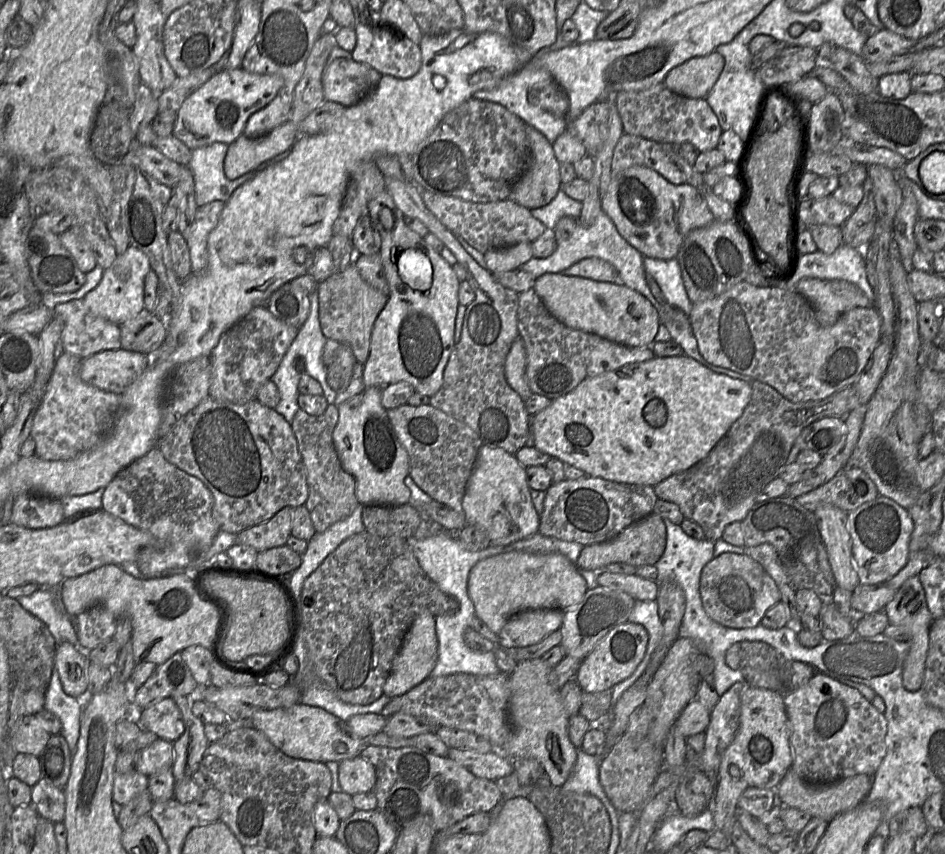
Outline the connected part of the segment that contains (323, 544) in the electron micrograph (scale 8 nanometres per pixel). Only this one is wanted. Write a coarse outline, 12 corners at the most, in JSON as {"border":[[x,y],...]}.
{"border":[[363,505],[309,541],[289,579],[299,603],[306,578],[347,538],[364,531]]}

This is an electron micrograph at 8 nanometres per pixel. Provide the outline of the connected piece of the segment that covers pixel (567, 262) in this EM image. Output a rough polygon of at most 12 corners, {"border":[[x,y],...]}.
{"border":[[604,211],[578,223],[551,256],[520,268],[538,278],[590,257],[608,261],[622,283],[653,296],[644,256]]}

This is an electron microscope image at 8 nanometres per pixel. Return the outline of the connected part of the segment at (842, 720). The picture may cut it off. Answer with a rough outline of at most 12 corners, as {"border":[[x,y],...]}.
{"border":[[815,673],[784,694],[790,768],[811,785],[875,774],[887,721]]}

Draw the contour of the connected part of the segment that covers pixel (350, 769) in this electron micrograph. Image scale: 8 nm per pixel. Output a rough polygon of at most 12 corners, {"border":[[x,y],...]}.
{"border":[[362,756],[339,762],[349,795],[373,791],[375,767]]}

